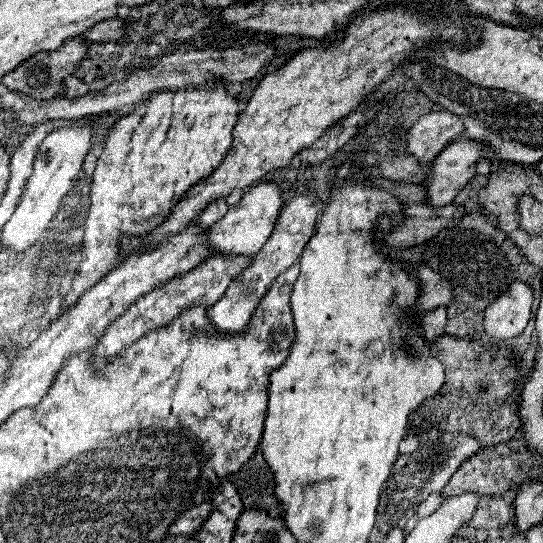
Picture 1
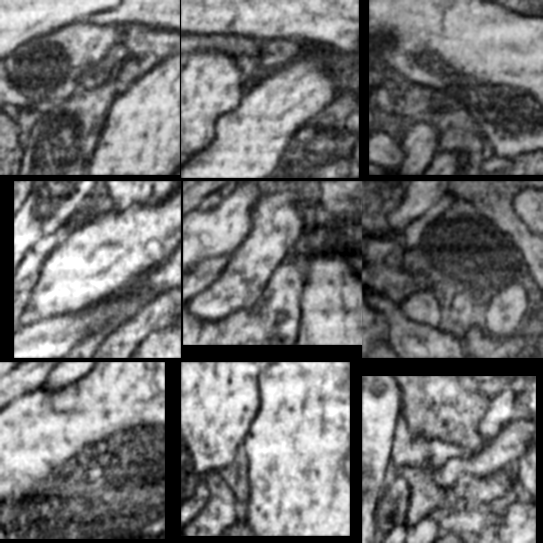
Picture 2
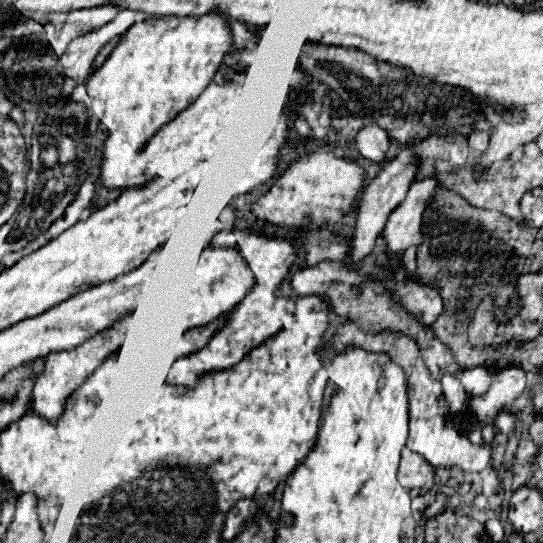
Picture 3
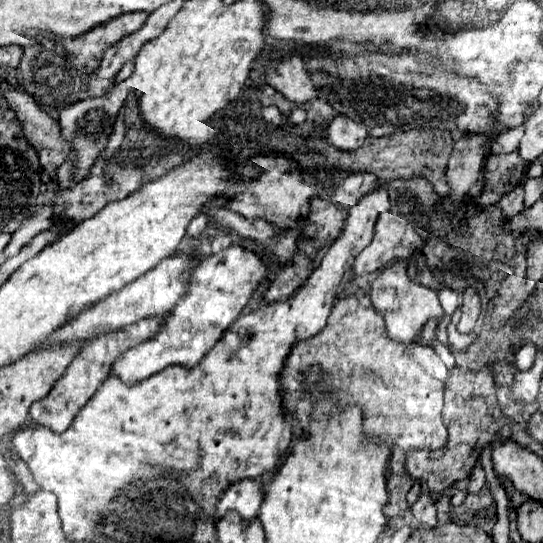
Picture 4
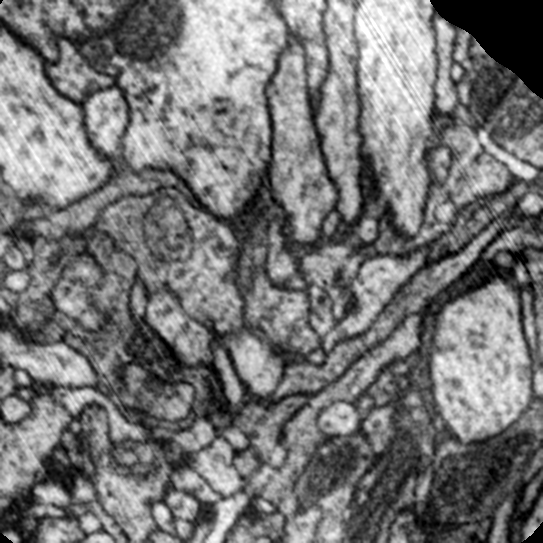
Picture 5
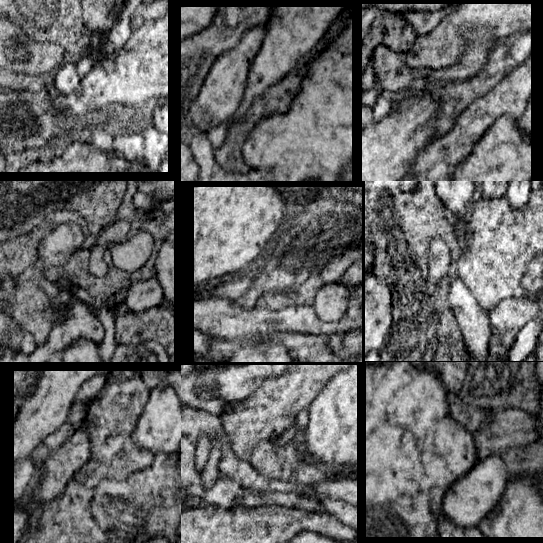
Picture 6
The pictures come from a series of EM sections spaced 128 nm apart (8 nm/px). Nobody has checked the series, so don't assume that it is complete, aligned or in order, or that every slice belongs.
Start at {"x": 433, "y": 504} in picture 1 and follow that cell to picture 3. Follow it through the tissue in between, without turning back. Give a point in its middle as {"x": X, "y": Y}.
{"x": 414, "y": 472}

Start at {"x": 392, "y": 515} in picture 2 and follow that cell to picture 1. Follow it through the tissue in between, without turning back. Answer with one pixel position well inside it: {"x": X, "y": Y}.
{"x": 415, "y": 477}

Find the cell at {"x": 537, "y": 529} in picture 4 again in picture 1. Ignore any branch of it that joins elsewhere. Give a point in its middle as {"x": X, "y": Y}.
{"x": 531, "y": 503}

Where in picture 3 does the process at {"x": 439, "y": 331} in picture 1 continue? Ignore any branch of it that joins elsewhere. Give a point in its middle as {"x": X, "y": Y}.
{"x": 425, "y": 304}

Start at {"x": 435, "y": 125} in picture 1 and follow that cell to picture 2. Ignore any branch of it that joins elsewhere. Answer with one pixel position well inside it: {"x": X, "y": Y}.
{"x": 420, "y": 146}

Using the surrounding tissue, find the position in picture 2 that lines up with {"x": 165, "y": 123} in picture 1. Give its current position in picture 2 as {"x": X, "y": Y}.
{"x": 163, "y": 116}

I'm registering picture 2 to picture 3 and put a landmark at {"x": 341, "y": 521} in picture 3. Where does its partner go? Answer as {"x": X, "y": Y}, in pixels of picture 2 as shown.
{"x": 297, "y": 489}

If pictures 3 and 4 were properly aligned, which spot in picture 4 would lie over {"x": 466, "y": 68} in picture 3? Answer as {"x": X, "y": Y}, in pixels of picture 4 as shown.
{"x": 450, "y": 68}

